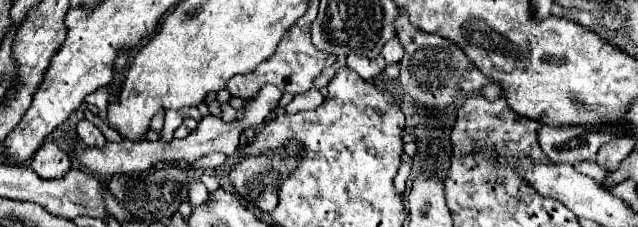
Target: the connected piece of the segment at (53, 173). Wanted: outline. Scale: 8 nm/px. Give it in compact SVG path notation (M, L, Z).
M46 141L34 153L32 169L42 179L60 179L70 171L70 157L54 141Z

